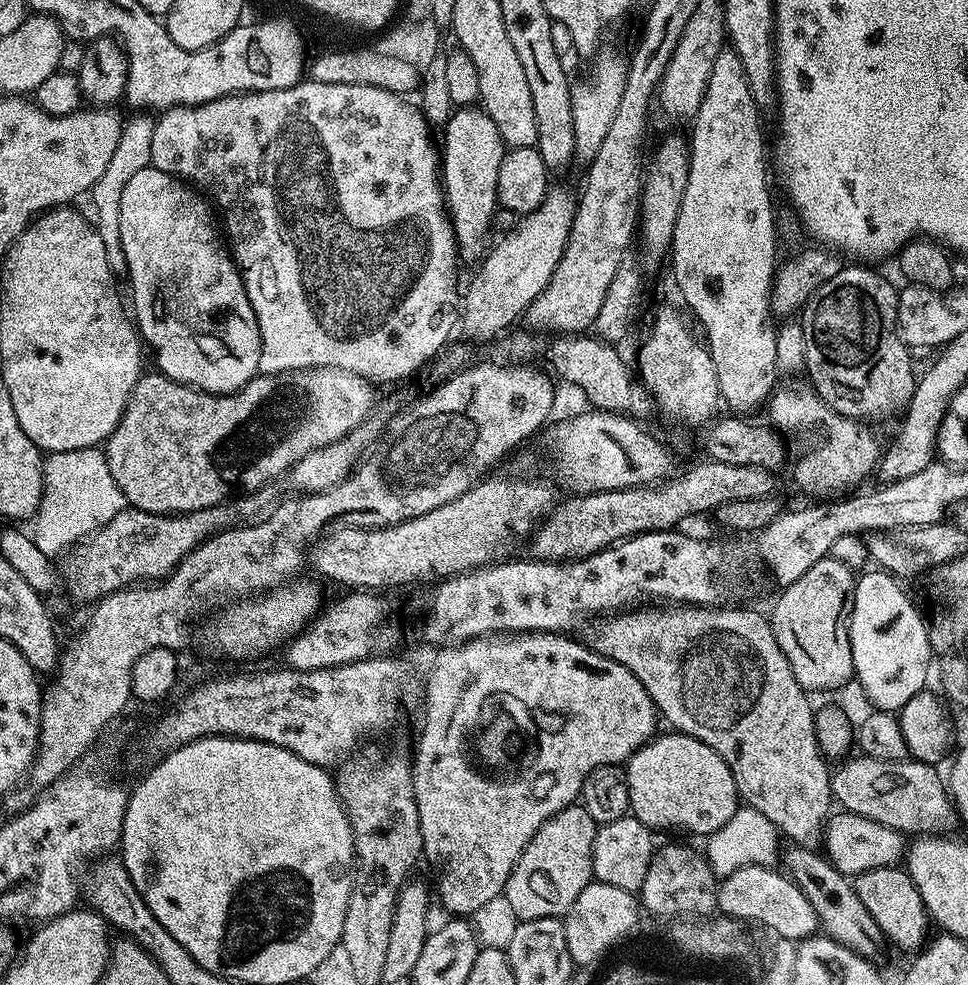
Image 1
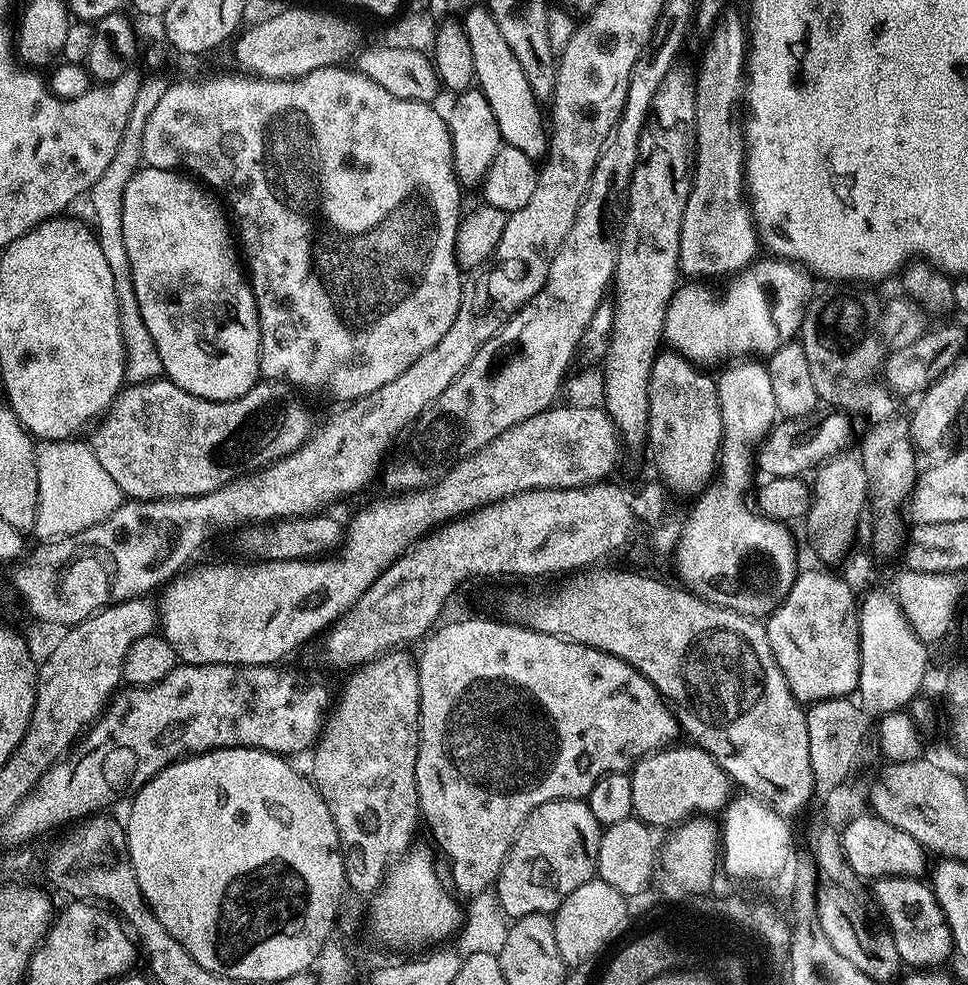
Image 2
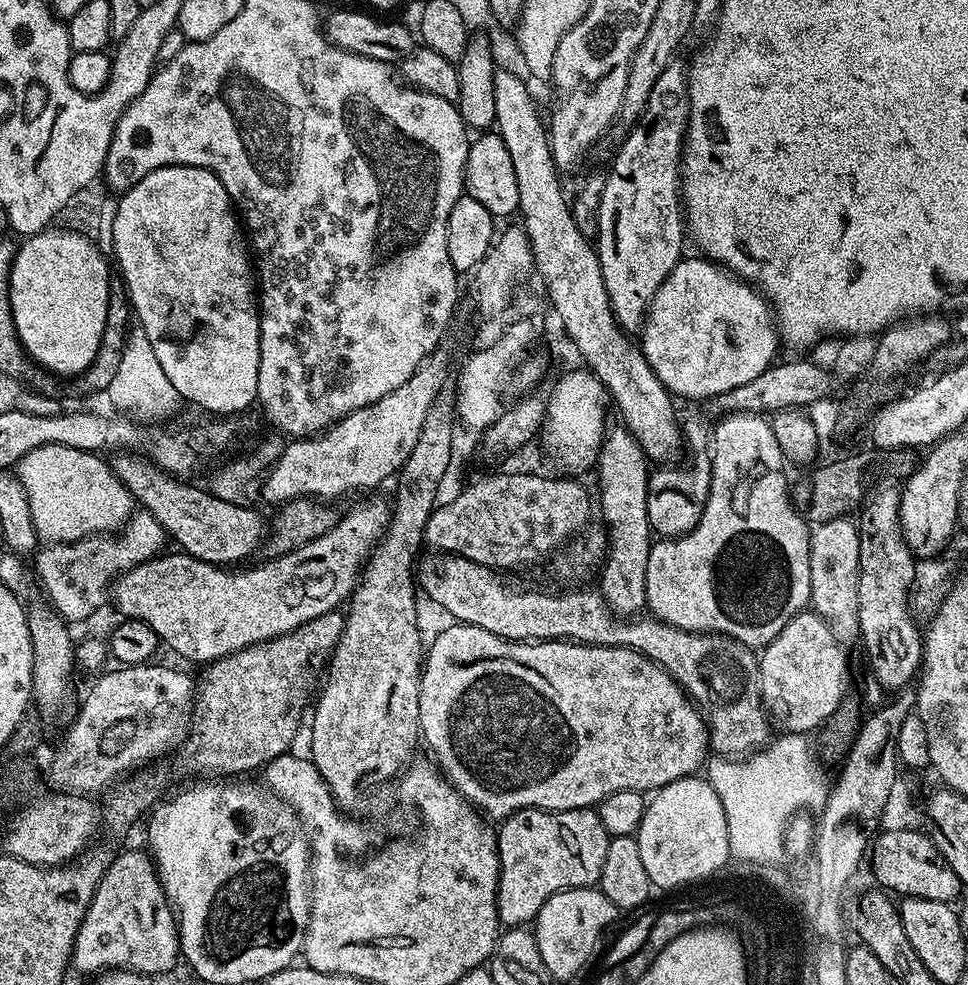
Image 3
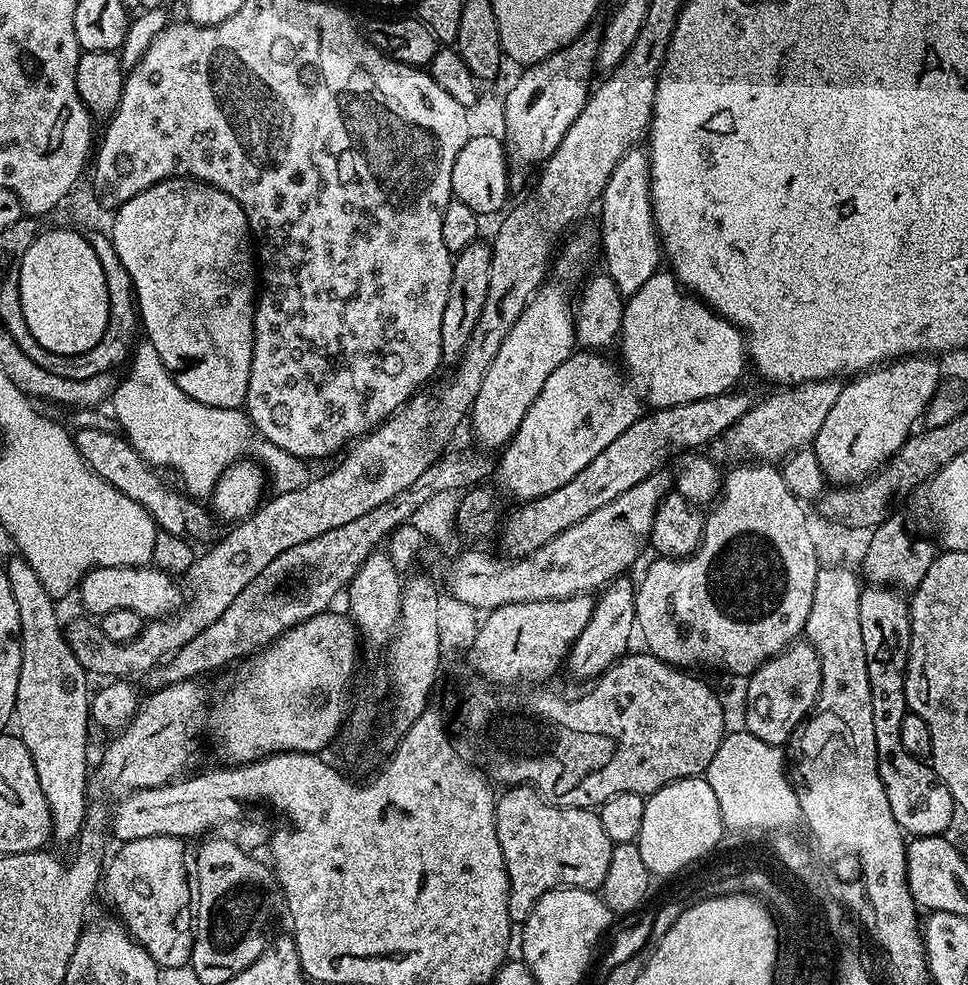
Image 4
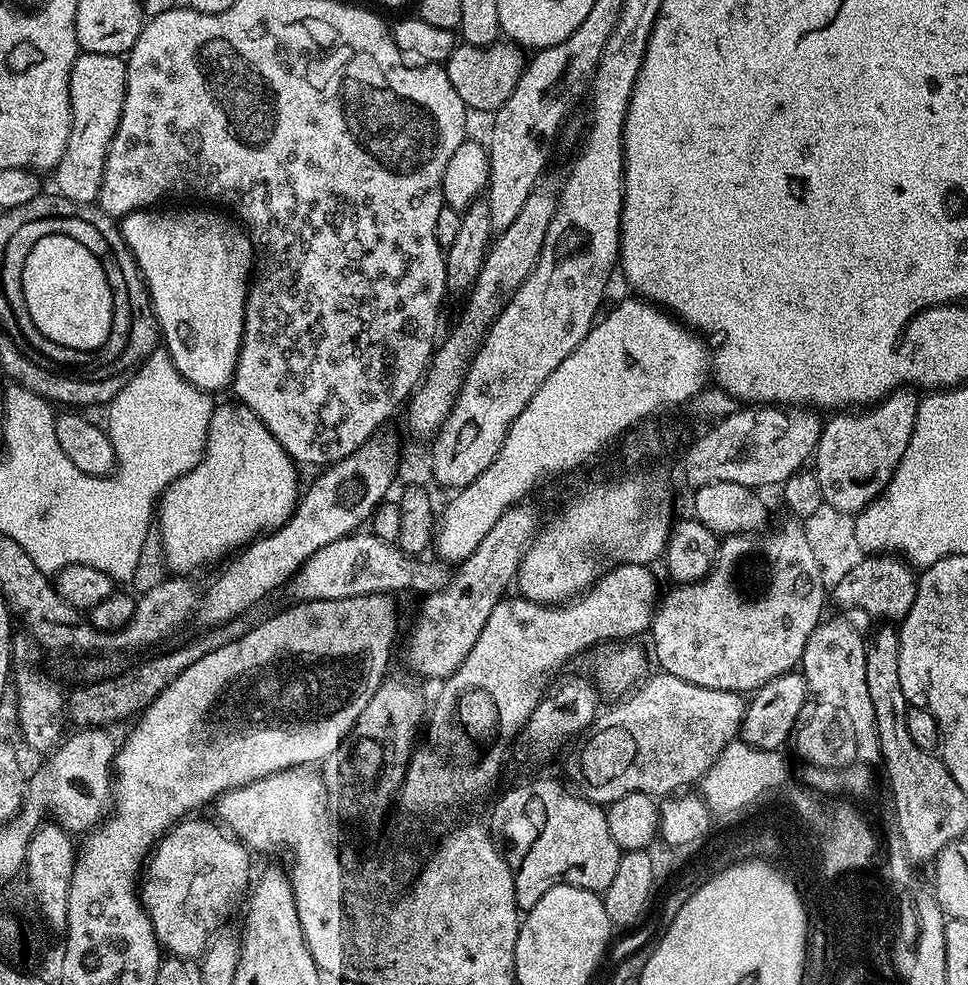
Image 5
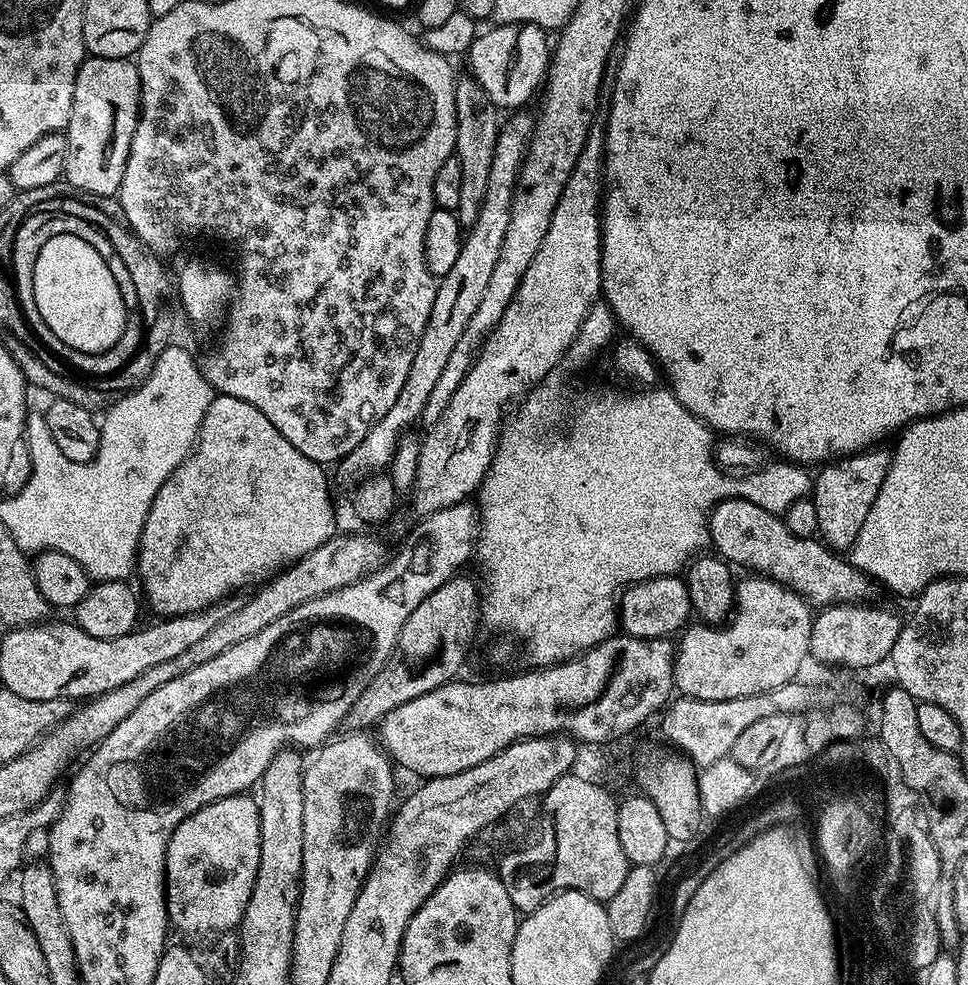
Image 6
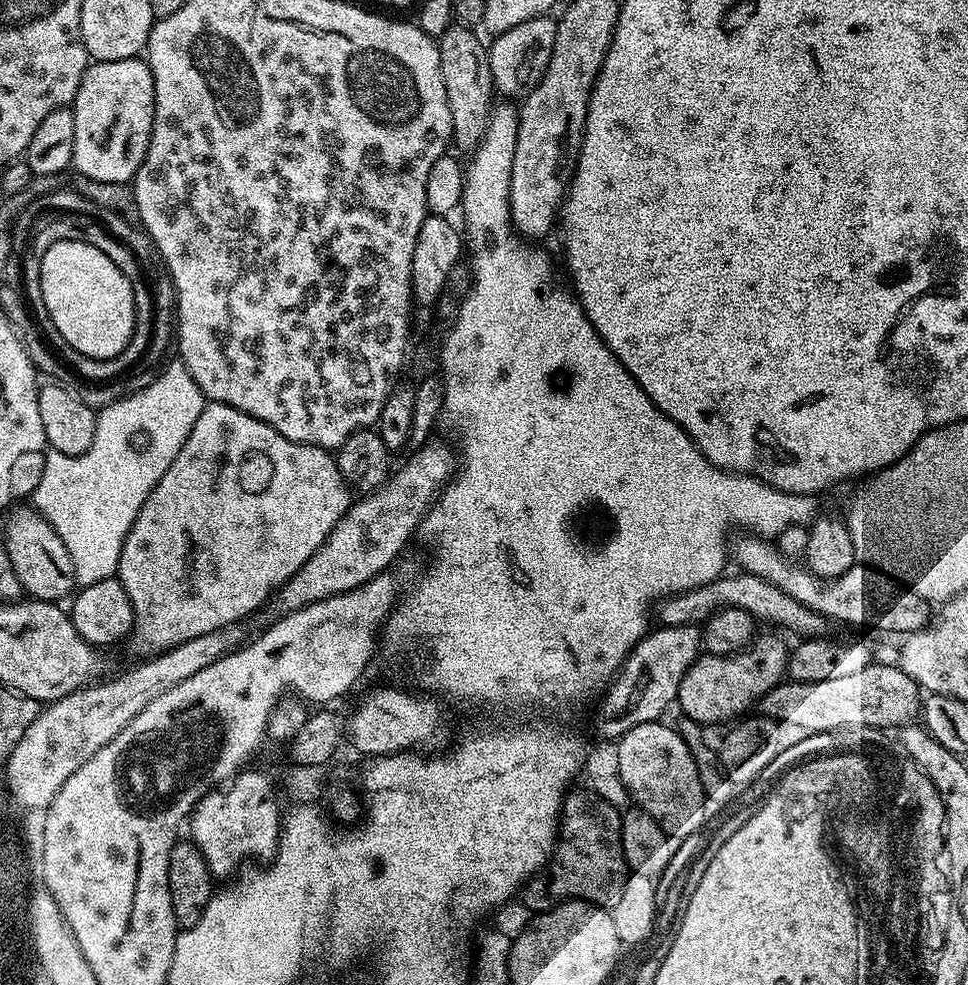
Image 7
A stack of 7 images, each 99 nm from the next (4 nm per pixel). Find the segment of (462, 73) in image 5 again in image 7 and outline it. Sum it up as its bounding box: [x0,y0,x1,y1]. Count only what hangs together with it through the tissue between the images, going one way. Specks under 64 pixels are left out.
[488,15,556,98]

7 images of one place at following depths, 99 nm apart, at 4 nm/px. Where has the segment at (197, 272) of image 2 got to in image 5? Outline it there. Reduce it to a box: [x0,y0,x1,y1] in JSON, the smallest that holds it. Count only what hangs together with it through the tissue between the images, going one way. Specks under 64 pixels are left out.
[119,206,254,394]

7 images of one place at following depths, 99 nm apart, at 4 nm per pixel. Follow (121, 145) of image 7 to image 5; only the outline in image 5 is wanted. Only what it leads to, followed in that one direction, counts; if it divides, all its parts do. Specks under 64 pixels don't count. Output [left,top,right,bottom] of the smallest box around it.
[54,51,128,205]

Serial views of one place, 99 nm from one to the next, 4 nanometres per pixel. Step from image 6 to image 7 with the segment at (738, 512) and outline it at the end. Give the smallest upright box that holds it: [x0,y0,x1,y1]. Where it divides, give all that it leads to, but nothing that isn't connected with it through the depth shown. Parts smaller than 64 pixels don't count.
[734,534,929,634]

